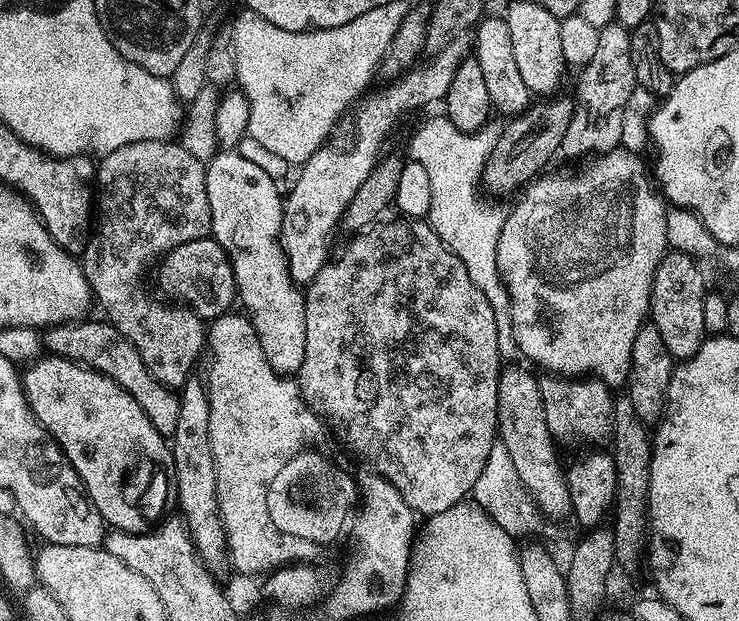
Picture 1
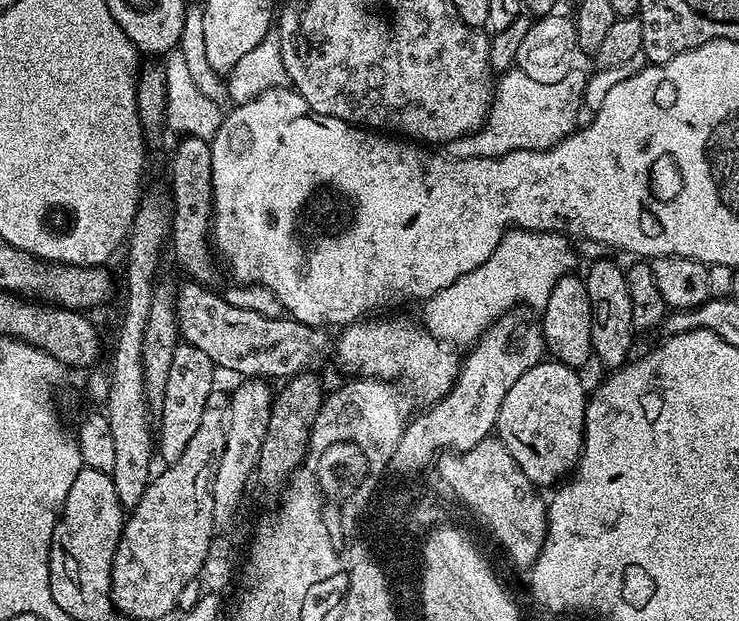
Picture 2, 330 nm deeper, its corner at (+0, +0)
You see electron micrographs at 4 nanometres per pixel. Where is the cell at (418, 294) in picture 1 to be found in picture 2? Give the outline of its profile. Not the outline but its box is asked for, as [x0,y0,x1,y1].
[334,316,461,406]

